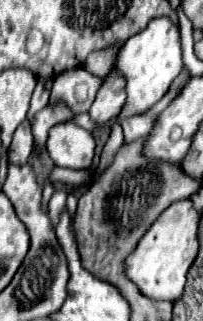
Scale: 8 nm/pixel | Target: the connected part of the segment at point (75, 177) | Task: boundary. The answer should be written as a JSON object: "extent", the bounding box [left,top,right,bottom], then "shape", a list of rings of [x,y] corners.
{"extent":[49,18,183,188],"shape":[[[153,18],[149,22],[149,26],[131,36],[123,46],[121,46],[121,52],[115,60],[115,68],[125,76],[127,80],[127,100],[121,108],[121,114],[117,116],[117,122],[111,127],[111,133],[106,145],[101,153],[100,162],[98,167],[92,173],[88,169],[84,170],[65,170],[65,168],[55,168],[49,176],[49,180],[52,183],[61,182],[65,186],[71,186],[71,188],[81,188],[81,186],[87,186],[91,184],[89,180],[103,172],[113,161],[114,156],[119,150],[119,146],[123,144],[123,131],[121,127],[121,120],[129,118],[129,116],[135,116],[139,112],[147,112],[151,106],[155,106],[169,90],[171,82],[181,74],[183,70],[183,60],[181,60],[181,40],[179,40],[179,30],[177,26],[169,20],[169,18]]]}

